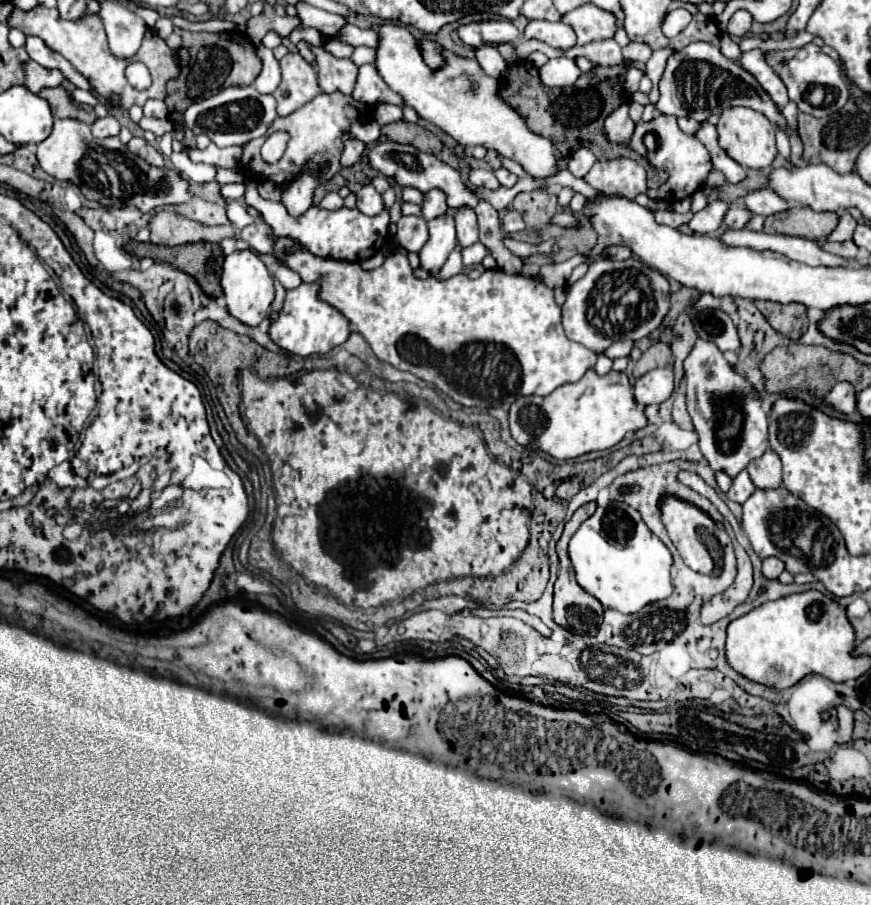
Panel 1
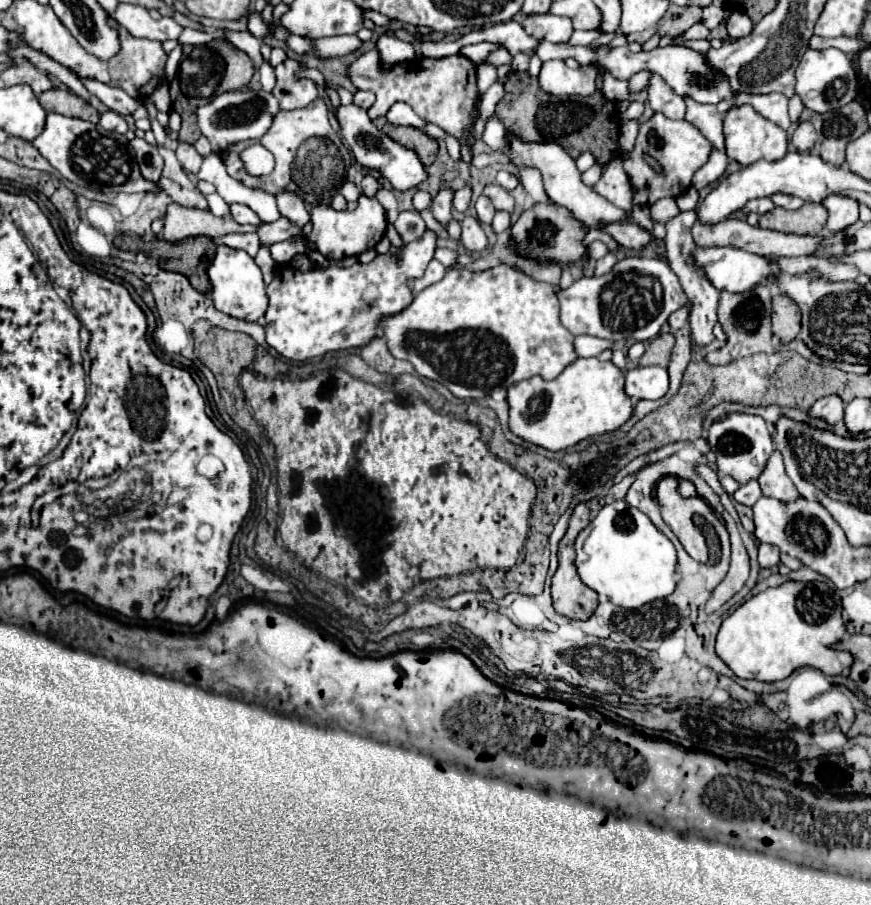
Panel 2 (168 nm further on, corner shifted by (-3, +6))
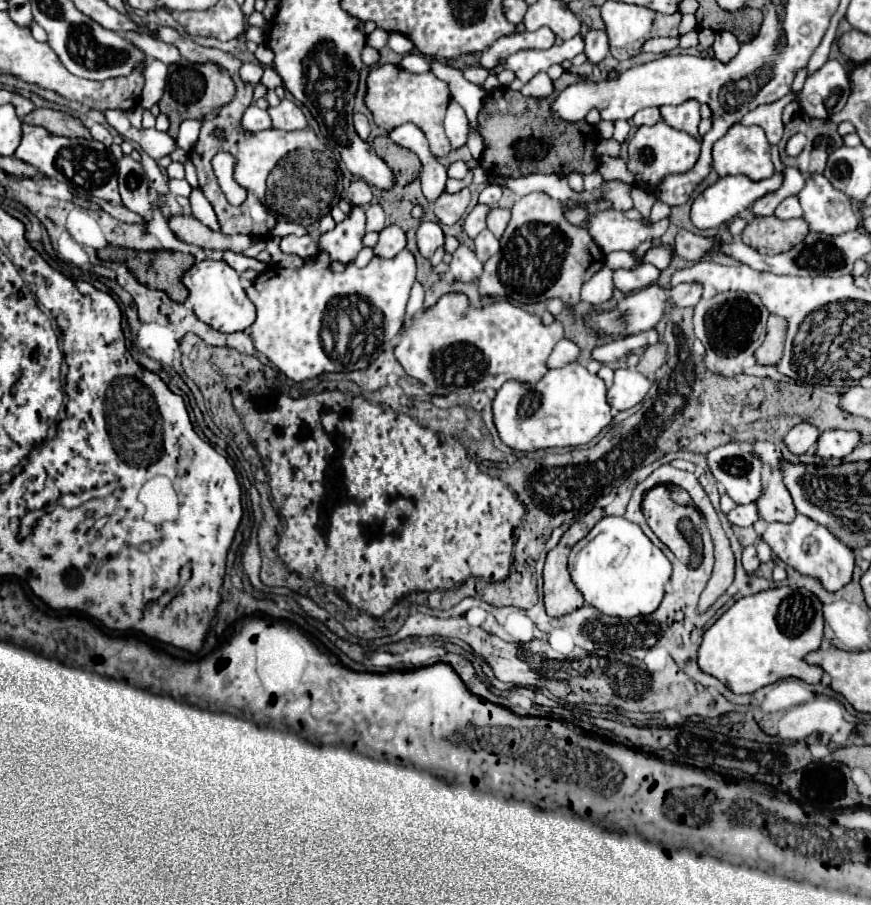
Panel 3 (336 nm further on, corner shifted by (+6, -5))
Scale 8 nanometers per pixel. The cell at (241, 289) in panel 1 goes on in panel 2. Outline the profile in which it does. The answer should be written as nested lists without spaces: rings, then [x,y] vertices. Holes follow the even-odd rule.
[[[217,246],[215,260],[211,262],[211,268],[207,270],[211,286],[213,286],[213,302],[215,308],[247,322],[257,322],[267,312],[267,294],[265,294],[265,282],[263,272],[255,264],[255,260],[245,250],[235,250],[229,246]]]

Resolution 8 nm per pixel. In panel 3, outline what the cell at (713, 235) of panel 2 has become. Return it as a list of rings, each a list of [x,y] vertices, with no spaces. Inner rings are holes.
[[[678,231],[674,251],[678,257],[688,261],[698,261],[702,255],[710,251],[710,243],[714,243],[712,237],[702,237],[690,231]]]

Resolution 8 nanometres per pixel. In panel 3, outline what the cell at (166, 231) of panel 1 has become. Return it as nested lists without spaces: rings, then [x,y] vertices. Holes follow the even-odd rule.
[[[174,215],[168,221],[168,227],[178,239],[210,251],[230,249],[242,253],[252,245],[252,239],[248,239],[248,235],[222,235],[220,231],[212,231],[210,227],[202,225],[196,217],[190,215]]]

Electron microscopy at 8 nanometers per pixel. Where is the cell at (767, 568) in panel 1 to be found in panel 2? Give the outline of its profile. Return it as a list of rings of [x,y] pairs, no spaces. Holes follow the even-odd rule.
[[[759,544],[759,564],[763,568],[773,568],[779,566],[779,548],[775,548],[773,544]]]

